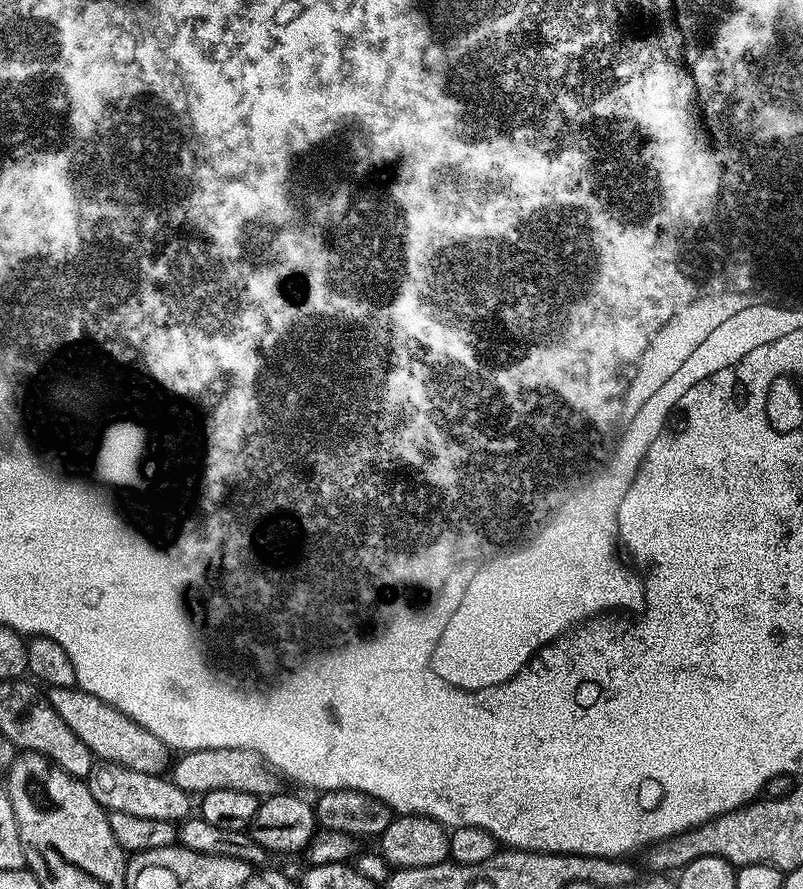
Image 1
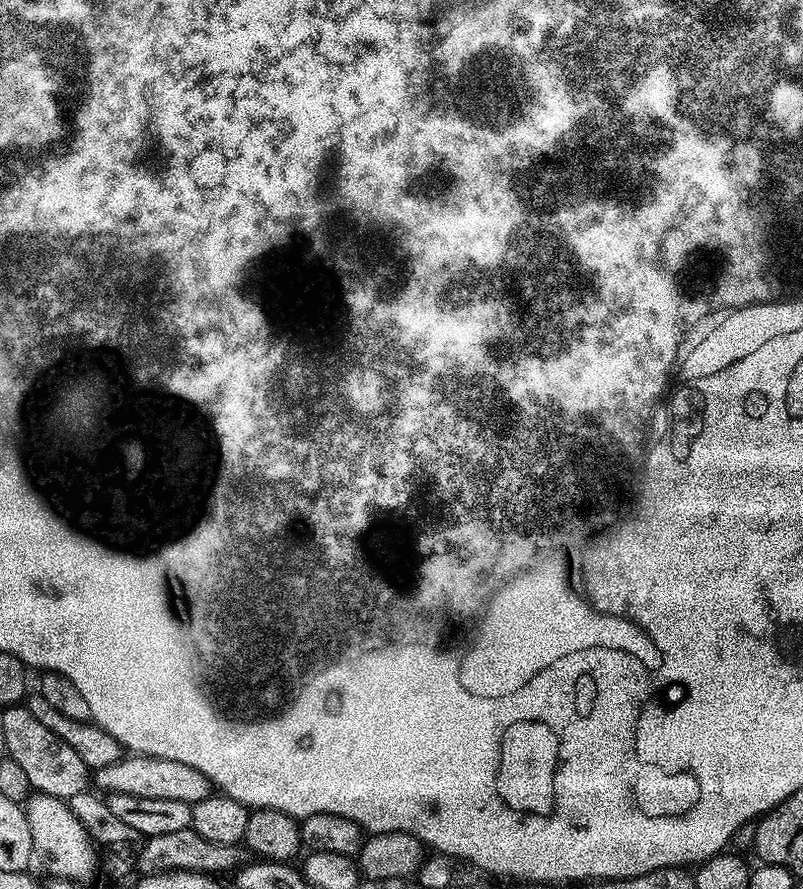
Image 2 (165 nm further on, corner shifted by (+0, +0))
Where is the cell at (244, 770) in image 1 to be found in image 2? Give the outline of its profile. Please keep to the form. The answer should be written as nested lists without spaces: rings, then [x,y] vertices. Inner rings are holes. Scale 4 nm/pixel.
[[[139,754],[125,755],[118,762],[110,762],[110,766],[95,769],[94,784],[97,784],[95,787],[104,794],[134,794],[134,798],[166,798],[191,805],[202,802],[202,798],[213,795],[214,792],[213,784],[202,773],[186,766],[184,762]]]

